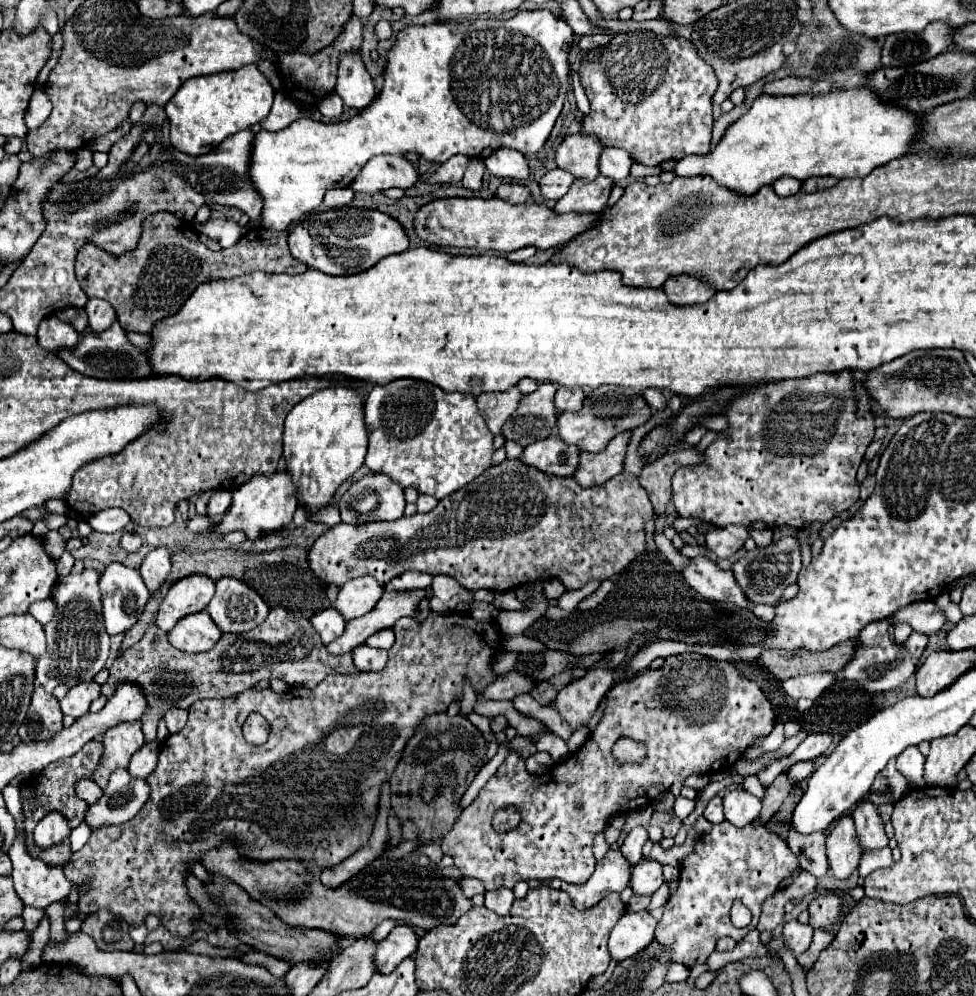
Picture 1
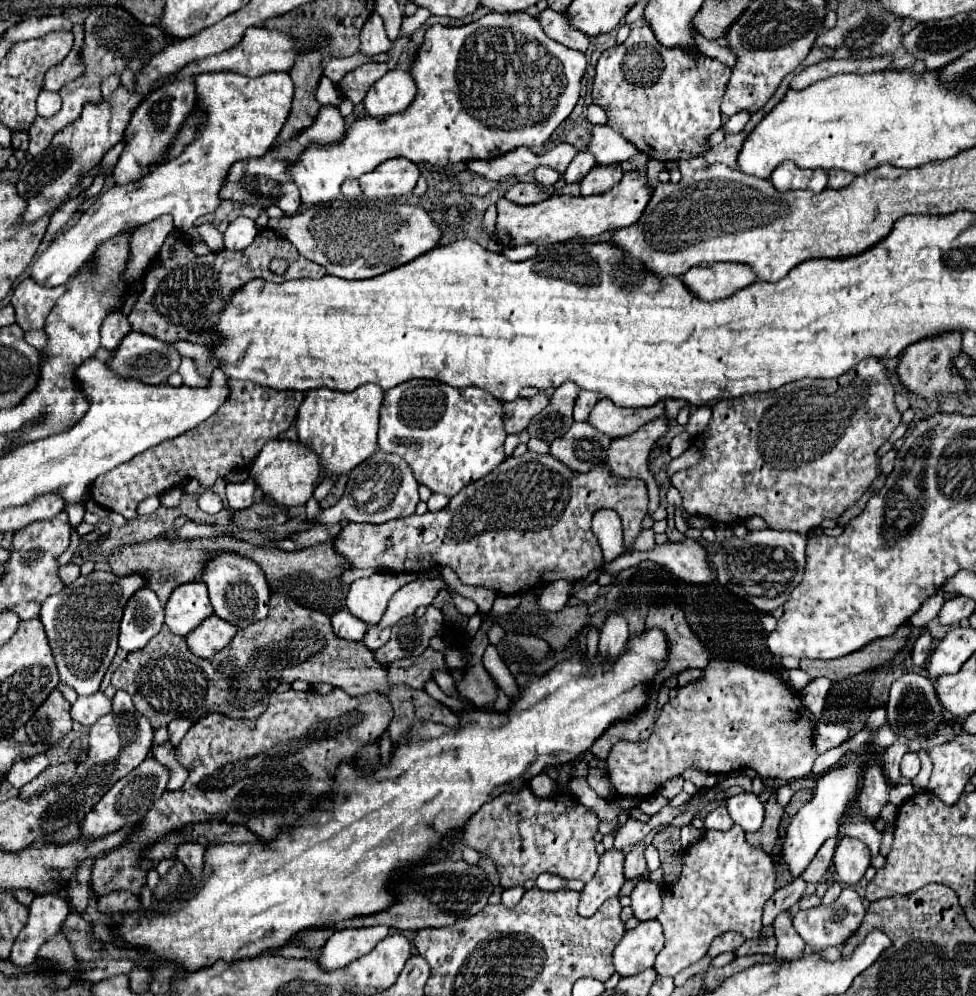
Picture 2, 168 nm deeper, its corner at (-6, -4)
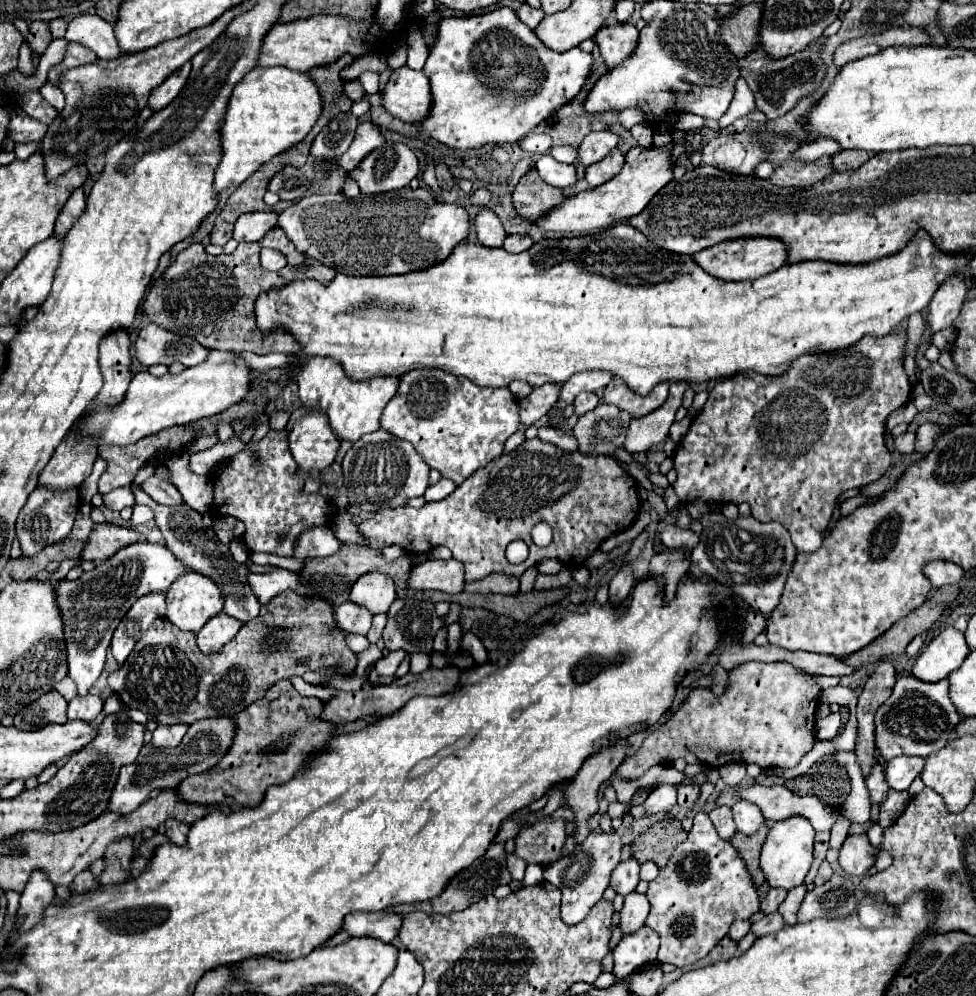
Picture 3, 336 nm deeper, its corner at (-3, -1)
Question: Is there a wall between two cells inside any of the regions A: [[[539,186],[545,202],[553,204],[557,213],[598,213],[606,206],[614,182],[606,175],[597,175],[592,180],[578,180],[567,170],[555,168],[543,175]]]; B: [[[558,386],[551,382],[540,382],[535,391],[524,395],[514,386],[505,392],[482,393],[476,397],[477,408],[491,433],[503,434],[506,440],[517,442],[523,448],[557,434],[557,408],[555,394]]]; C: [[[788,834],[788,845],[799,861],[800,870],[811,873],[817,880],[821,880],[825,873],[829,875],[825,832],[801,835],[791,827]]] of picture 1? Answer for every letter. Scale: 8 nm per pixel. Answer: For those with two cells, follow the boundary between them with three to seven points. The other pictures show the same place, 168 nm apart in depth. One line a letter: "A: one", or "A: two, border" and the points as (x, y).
A: two, border (575, 178), (565, 194), (552, 203)
B: two, border (524, 395), (520, 403), (502, 425), (502, 432)
C: one

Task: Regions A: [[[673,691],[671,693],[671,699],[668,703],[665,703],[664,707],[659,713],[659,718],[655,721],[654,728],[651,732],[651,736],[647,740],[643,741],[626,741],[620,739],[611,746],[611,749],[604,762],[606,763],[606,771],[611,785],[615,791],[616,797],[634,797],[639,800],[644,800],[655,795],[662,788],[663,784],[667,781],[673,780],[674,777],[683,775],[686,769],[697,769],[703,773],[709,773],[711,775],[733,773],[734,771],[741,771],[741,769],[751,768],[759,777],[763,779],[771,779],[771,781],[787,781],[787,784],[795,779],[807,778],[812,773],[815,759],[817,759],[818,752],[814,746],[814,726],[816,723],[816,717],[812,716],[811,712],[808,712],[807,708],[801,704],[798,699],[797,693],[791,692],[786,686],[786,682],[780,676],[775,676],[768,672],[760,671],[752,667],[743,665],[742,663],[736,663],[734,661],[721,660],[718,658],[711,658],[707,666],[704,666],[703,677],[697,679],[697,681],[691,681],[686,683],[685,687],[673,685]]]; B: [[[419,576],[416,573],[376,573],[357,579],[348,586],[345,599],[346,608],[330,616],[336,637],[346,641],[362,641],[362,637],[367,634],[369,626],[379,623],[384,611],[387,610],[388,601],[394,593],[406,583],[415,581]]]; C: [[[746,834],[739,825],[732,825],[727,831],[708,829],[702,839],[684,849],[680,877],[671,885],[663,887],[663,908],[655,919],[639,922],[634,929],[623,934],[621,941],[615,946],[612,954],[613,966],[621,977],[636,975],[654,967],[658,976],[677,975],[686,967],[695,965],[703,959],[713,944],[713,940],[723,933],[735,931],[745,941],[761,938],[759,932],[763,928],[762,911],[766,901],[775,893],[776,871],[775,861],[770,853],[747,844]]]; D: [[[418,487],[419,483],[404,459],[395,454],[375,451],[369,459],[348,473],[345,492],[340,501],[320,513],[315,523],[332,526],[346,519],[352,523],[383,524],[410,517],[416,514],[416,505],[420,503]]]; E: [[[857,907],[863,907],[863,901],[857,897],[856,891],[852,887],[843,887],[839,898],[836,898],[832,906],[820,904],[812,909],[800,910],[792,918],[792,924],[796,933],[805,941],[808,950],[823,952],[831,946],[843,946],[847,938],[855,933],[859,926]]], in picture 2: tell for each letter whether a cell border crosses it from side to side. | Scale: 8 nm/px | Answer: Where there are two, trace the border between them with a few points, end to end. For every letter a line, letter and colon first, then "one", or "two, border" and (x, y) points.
A: one
B: two, border (345, 608), (357, 618), (368, 626)
C: two, border (656, 917), (663, 931), (663, 945), (654, 958), (654, 966)
D: one
E: one

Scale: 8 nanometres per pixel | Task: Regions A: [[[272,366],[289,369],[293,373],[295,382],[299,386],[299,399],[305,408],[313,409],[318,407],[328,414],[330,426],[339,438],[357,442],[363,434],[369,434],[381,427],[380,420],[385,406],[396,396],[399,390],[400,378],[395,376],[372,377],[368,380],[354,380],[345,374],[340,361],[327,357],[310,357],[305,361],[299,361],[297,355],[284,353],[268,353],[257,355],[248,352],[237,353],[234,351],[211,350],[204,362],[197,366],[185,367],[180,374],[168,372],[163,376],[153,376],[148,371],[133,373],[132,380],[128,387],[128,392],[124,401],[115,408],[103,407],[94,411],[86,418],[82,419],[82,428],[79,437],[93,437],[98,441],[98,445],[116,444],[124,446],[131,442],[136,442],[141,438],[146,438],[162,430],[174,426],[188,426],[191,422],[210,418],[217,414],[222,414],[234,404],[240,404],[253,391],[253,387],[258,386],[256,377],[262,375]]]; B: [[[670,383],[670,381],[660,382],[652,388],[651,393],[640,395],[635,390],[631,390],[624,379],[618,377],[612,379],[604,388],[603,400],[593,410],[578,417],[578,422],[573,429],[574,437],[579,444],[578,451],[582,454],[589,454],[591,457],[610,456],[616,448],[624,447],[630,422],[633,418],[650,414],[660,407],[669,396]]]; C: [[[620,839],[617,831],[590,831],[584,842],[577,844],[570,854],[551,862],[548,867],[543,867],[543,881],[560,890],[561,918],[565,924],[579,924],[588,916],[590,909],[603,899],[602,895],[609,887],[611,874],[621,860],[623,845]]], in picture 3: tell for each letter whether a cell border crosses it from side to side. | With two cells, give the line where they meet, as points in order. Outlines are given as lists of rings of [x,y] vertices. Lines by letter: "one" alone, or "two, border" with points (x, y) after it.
A: two, border (238, 354), (248, 364), (258, 374)
B: two, border (602, 400), (618, 405), (633, 417)
C: one

